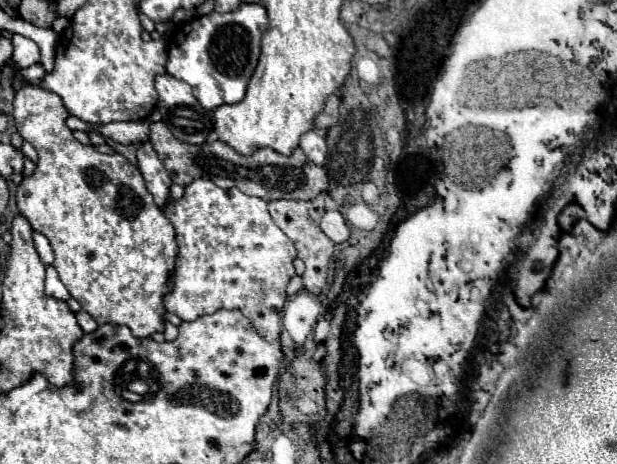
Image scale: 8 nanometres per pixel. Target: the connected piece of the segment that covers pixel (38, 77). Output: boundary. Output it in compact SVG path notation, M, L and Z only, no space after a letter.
M36 63L36 65L32 65L32 67L20 71L20 77L22 77L24 83L36 83L36 85L42 83L44 75L46 75L46 71L44 71L44 67L42 67L40 63Z

